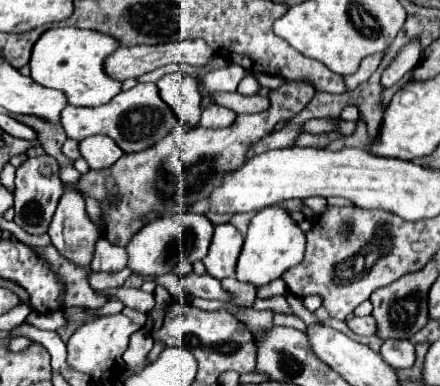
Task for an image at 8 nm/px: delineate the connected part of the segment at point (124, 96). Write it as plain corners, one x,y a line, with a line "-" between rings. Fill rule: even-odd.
137,83
135,87
115,95
109,103
99,107
65,107
61,111
61,125
67,137
83,141
89,135
107,135
111,137
125,153
143,151
155,145
159,139
167,137
169,131
179,125
175,113
163,103
159,97
159,89
155,83

